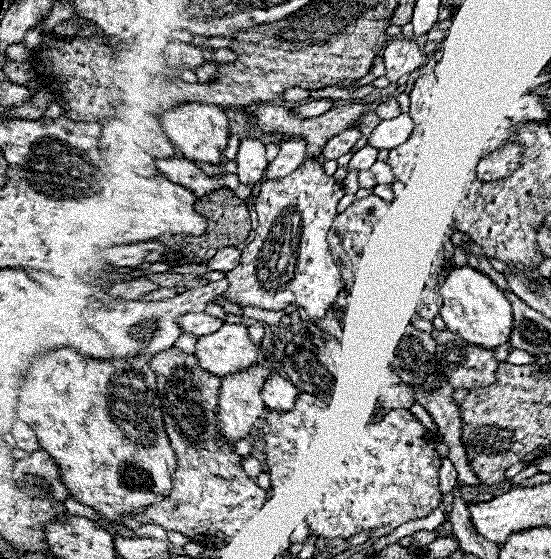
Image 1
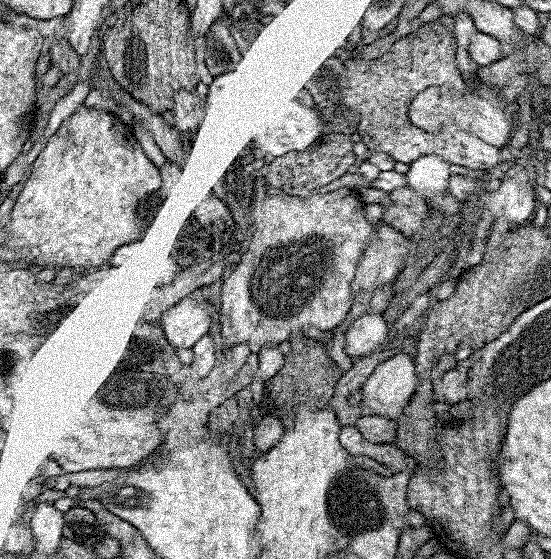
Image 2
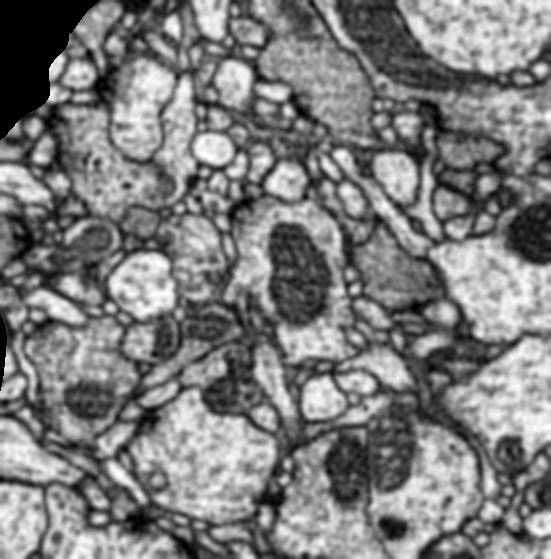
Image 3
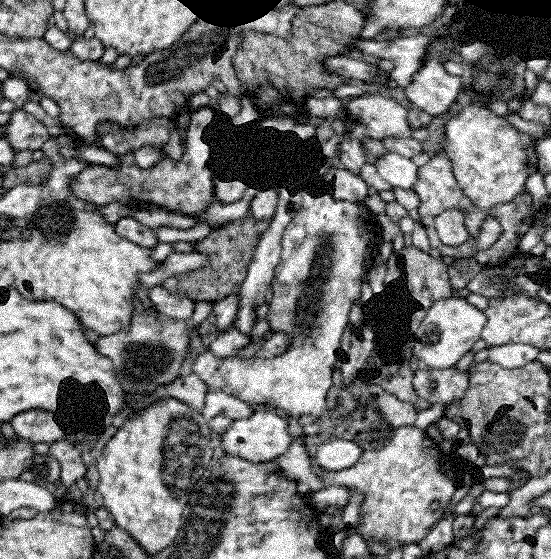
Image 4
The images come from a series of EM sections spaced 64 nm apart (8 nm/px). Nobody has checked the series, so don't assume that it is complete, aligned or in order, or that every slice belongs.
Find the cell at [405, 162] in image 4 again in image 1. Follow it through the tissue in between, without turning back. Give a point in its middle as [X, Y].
[389, 134]

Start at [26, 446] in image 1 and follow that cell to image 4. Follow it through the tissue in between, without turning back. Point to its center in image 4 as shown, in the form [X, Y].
[104, 519]

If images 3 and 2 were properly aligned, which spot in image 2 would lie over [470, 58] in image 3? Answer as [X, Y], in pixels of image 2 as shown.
[523, 453]

